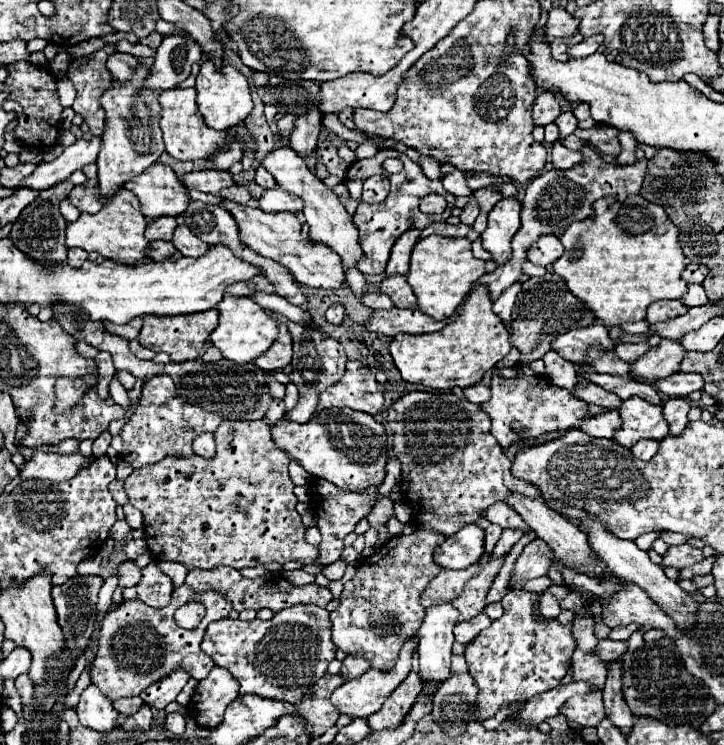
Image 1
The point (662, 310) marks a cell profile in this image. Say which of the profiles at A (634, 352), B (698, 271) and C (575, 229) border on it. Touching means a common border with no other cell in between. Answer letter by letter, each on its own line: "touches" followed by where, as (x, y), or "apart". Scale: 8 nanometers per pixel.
A: apart
B: apart
C: touches (659, 300)

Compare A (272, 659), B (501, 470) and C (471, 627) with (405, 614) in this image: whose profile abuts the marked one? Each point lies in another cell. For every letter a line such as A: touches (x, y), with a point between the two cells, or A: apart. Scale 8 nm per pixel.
A: touches (330, 631)
B: touches (432, 530)
C: apart

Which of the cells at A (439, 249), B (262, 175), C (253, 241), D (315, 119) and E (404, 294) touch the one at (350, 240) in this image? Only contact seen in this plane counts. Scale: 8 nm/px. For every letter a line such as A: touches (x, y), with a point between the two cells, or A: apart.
A: apart
B: touches (270, 173)
C: touches (330, 250)
D: touches (296, 152)
E: apart

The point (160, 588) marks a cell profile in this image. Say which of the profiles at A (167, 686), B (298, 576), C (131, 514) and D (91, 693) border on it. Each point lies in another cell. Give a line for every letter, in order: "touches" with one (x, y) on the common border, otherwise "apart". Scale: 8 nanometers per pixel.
A: apart
B: apart
C: apart
D: apart

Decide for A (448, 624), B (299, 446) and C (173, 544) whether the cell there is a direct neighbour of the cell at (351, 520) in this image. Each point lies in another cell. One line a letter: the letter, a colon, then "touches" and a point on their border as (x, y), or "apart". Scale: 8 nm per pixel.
A: apart
B: touches (334, 485)
C: touches (317, 555)

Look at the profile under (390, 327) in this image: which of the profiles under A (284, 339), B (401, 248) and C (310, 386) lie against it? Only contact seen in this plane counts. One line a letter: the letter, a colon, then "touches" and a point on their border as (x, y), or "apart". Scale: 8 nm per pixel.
A: apart
B: apart
C: apart

